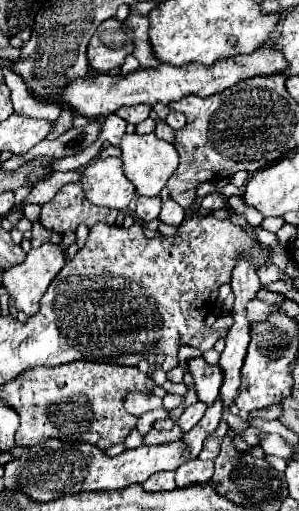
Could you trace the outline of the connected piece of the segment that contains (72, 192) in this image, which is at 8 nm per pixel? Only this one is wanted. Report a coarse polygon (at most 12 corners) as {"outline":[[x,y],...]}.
{"outline":[[68,183],[42,205],[40,223],[56,233],[116,225],[116,209],[86,201]]}

